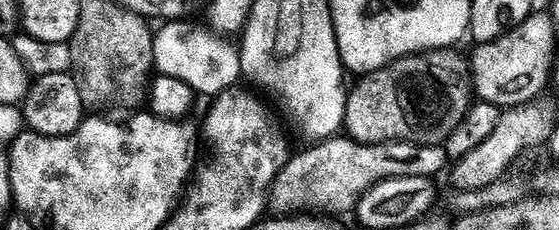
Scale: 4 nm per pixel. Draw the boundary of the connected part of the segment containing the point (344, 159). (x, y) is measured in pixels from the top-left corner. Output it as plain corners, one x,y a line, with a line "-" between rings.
337,135
310,147
300,154
297,152
279,176
286,187
290,187
290,183
298,183
298,195
306,195
306,199
310,199
310,203
302,203
302,206
314,213
353,212
362,197
385,179
433,177
440,169
440,161
436,157
405,157
407,148
401,144
369,147

